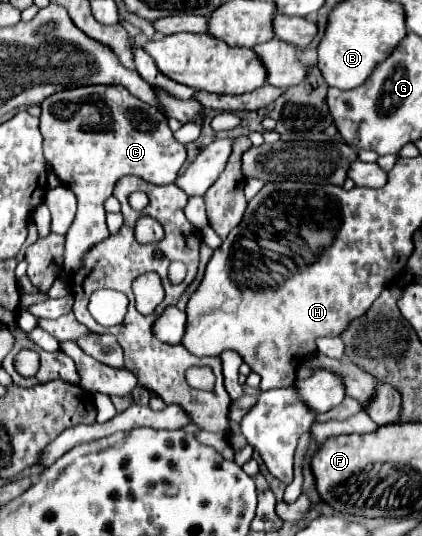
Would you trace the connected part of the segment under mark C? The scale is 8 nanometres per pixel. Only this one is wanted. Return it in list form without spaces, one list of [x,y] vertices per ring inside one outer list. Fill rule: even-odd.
[[[122,86],[70,88],[52,94],[40,106],[42,106],[40,132],[44,136],[44,156],[50,162],[56,176],[62,180],[62,184],[68,186],[78,198],[76,220],[70,226],[64,244],[64,270],[70,274],[80,266],[80,258],[96,242],[104,240],[110,234],[106,228],[106,216],[104,216],[106,212],[102,204],[108,196],[112,196],[116,182],[132,174],[150,184],[172,184],[186,160],[186,148],[172,136],[168,128],[168,118],[164,114],[160,114],[154,106],[140,102],[136,96],[128,94],[128,90]]]

